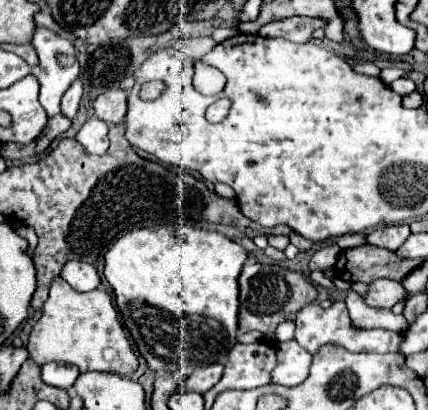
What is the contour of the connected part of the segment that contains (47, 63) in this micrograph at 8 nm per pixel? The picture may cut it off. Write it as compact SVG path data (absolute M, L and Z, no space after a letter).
M36 27L36 37L32 39L32 45L34 45L34 49L38 51L38 57L40 57L40 65L36 69L32 69L32 73L36 73L36 77L40 81L40 103L46 109L48 117L54 117L54 115L60 113L62 95L70 89L70 85L80 75L76 51L74 51L72 41L62 39L56 33L52 33L50 29L44 29L44 27Z

